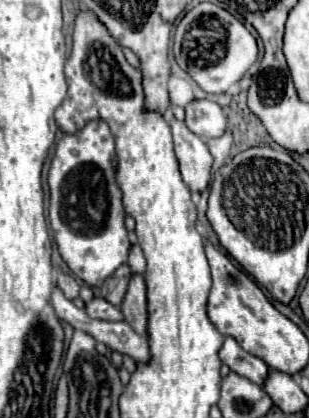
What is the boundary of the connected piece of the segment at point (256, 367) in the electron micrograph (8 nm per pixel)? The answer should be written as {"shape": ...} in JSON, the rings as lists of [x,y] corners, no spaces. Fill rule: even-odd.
{"shape":[[[225,336],[225,342],[223,342],[221,350],[219,350],[219,358],[233,372],[237,372],[239,376],[249,378],[251,382],[255,382],[259,386],[263,384],[263,380],[265,380],[265,376],[269,372],[269,366],[261,358],[257,358],[257,356],[245,352],[243,348],[239,348],[237,340],[231,338],[231,336]]]}

